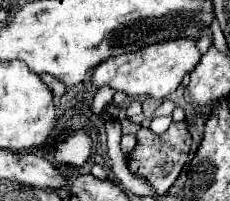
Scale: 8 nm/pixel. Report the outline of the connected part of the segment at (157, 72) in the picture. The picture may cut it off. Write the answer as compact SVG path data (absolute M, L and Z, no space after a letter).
M193 39L163 41L163 43L143 47L135 53L111 57L111 59L103 61L101 65L97 65L91 71L91 83L97 89L107 85L113 91L123 91L129 97L143 97L145 95L145 97L165 99L167 95L171 95L179 87L183 75L195 69L199 59L201 59L201 55L199 55Z

